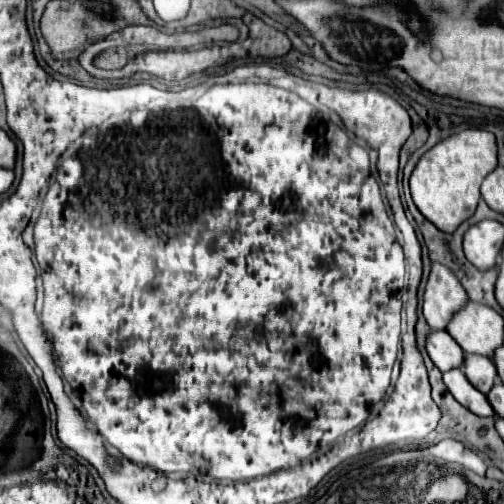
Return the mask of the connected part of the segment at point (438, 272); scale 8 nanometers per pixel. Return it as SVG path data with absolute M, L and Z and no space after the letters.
M431 262L431 272L423 292L423 316L433 330L443 330L449 318L465 306L467 294L457 276L439 262Z

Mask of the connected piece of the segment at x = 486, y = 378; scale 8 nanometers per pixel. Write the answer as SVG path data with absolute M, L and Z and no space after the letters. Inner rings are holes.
M465 352L463 374L483 394L487 394L491 390L495 378L497 378L497 370L495 370L495 364L491 362L491 358L485 358L483 354L469 354L469 352Z

